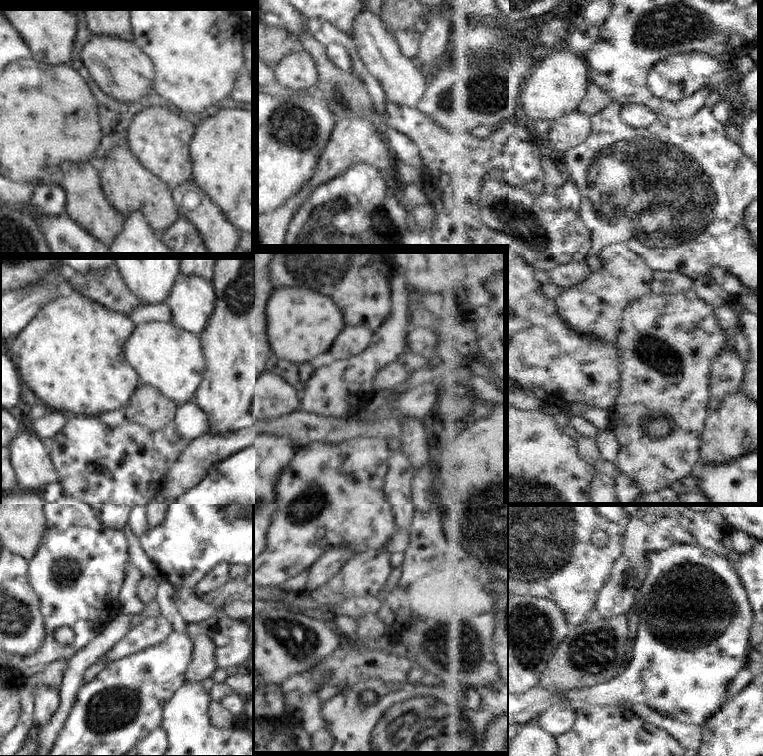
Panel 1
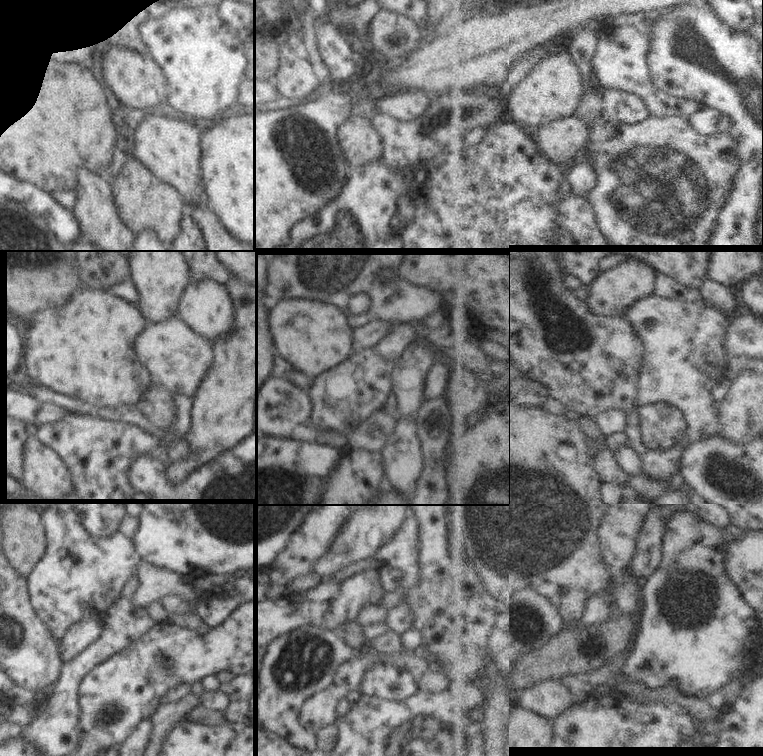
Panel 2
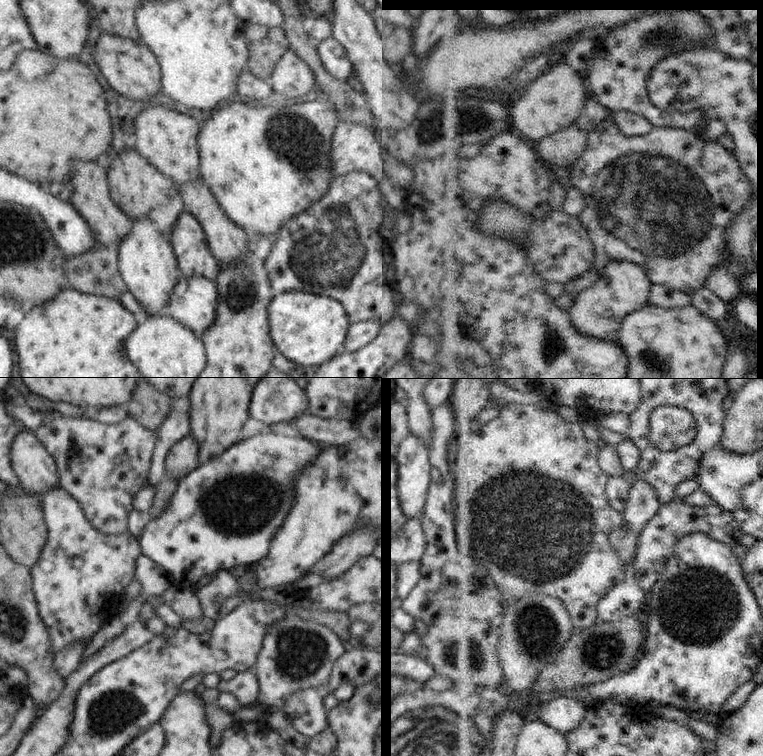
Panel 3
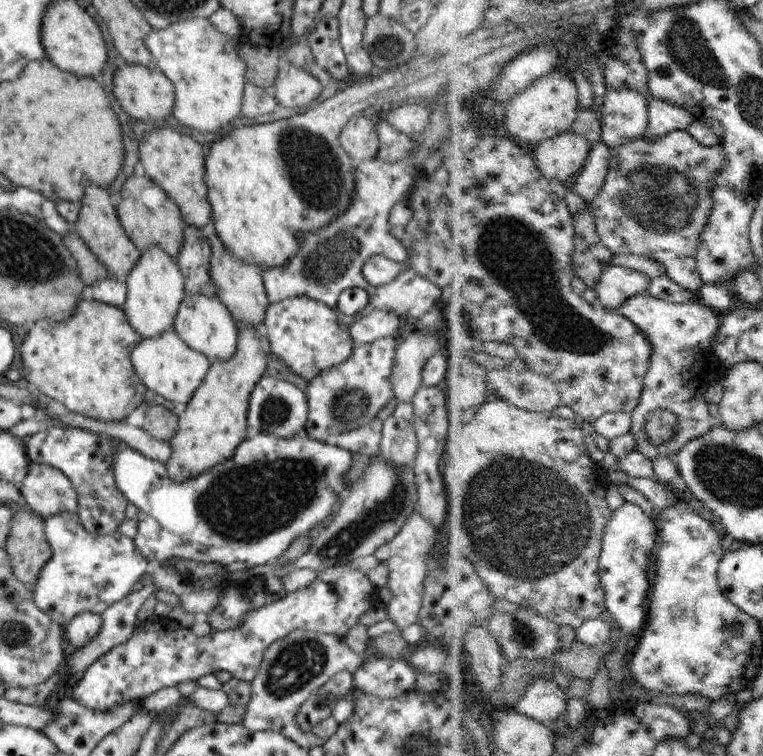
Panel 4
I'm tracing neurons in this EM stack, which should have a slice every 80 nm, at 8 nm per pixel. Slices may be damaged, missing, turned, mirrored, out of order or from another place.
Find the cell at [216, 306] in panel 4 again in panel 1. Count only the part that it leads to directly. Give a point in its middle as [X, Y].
[191, 300]

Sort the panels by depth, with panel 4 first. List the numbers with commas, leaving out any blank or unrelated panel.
4, 2, 3, 1

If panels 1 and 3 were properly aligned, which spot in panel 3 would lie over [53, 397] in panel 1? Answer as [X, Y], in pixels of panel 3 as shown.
[51, 389]

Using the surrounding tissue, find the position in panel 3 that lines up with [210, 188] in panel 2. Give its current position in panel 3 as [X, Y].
[211, 188]

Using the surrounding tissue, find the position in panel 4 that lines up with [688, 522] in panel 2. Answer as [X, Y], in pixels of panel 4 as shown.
[689, 531]

